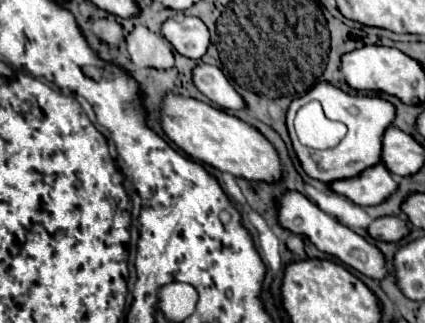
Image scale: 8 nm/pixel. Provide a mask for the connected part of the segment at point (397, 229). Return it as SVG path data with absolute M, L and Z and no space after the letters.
M383 216L373 220L373 224L367 230L375 240L399 242L409 234L409 222L401 220L399 216Z

